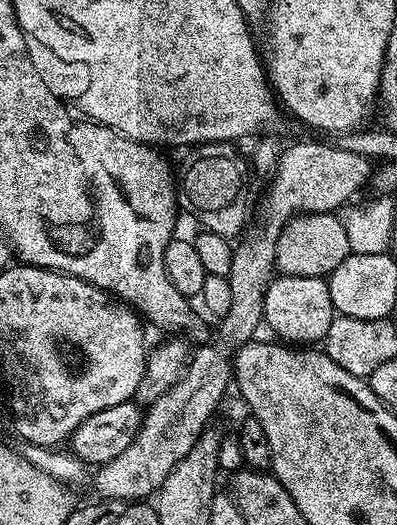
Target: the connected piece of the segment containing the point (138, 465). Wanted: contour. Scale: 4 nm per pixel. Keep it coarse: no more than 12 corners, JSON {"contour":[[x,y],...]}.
{"contour":[[282,150],[261,224],[233,248],[217,340],[96,468],[100,498],[145,501],[191,453],[262,326],[294,215],[340,212],[371,160]]}

